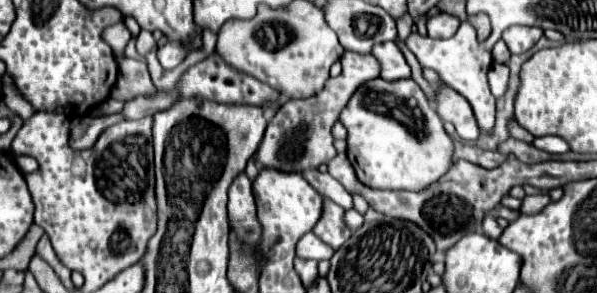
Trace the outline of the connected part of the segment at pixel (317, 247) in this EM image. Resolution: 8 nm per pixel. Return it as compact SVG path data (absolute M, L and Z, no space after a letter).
M315 233L303 235L297 243L297 257L301 259L321 261L321 259L331 259L331 255L333 255L333 249L327 247Z

